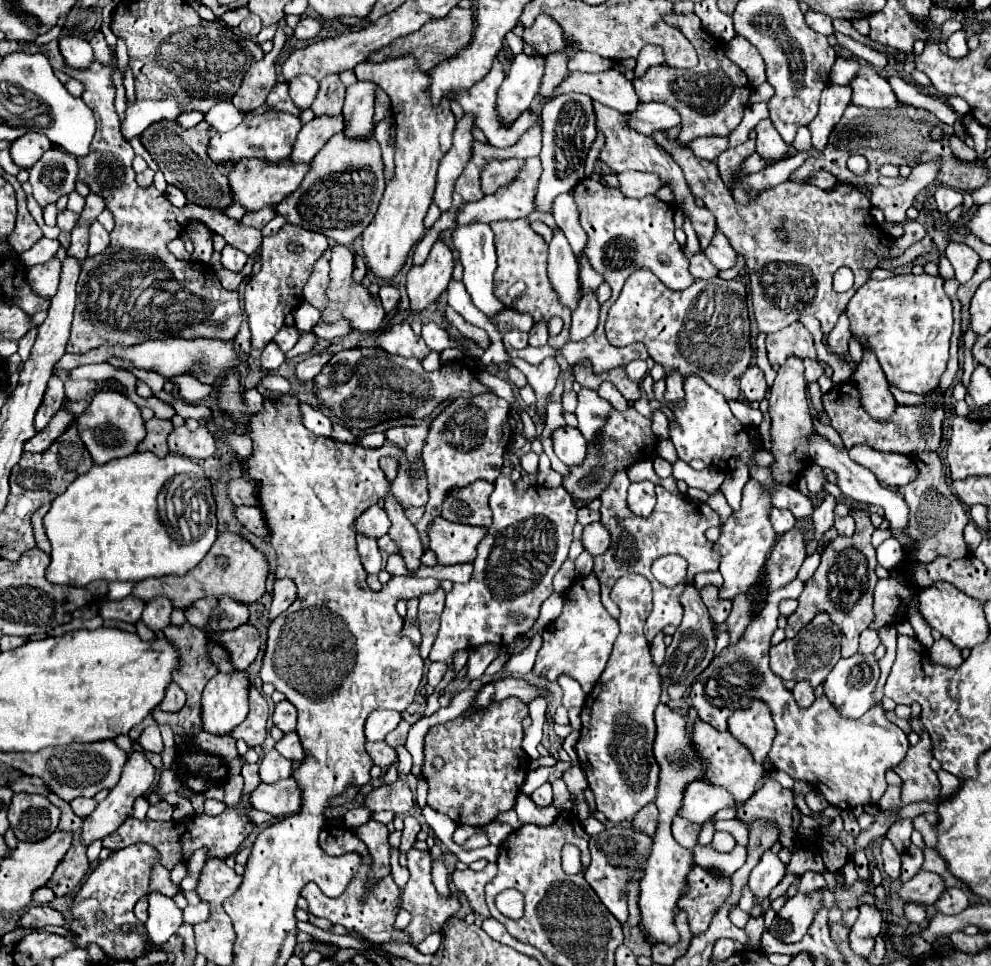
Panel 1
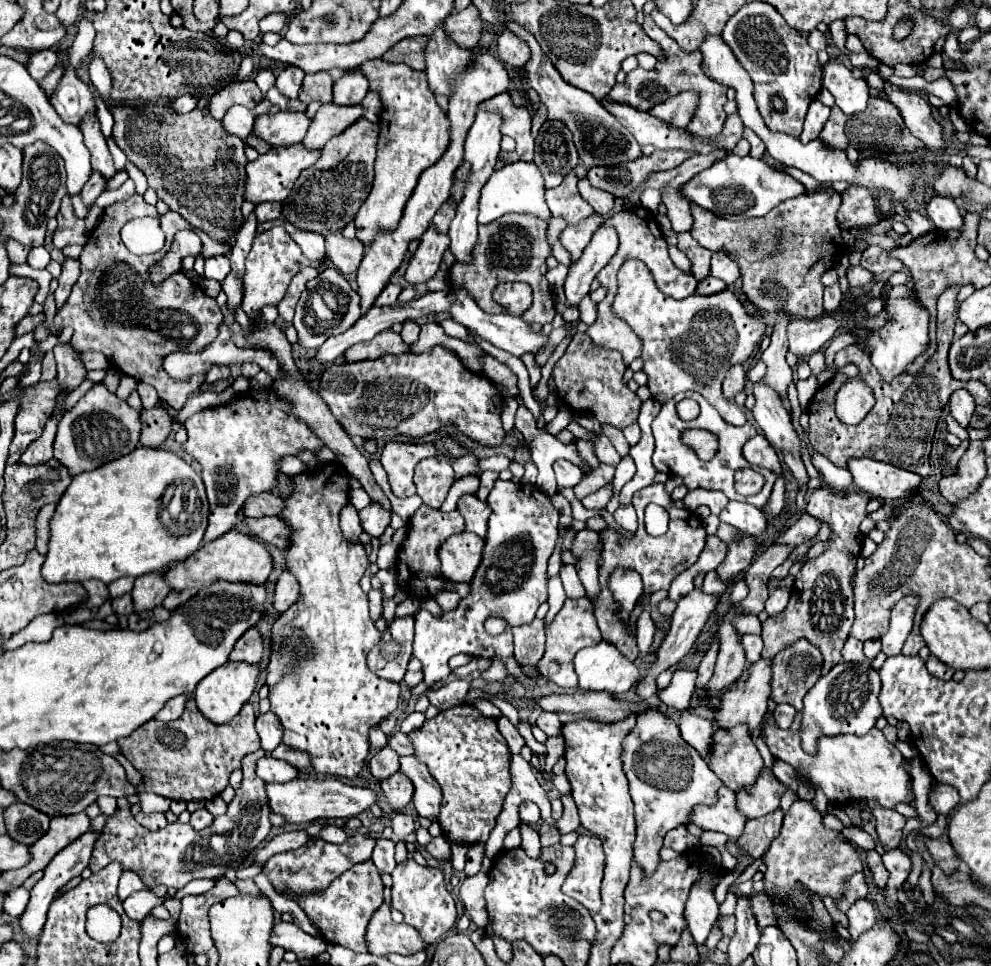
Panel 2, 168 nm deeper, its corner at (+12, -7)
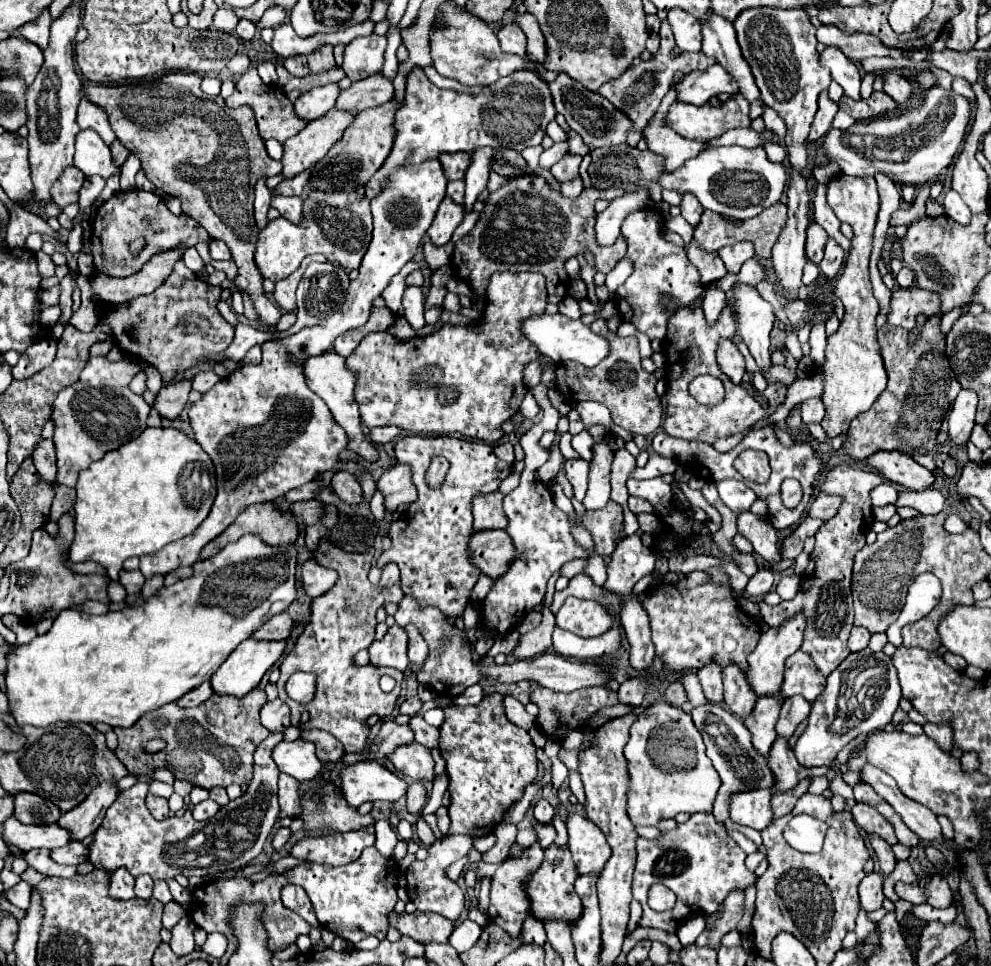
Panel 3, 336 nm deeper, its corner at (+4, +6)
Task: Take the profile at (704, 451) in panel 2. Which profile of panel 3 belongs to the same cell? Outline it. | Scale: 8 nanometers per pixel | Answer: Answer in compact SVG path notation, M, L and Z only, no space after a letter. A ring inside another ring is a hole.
M726 300L726 306L722 308L716 324L708 324L702 304L698 304L696 308L680 306L668 318L668 332L666 338L662 340L662 348L666 354L666 382L668 382L664 424L668 424L668 434L688 441L703 441L713 445L716 440L738 434L754 426L764 416L768 416L768 412L752 396L748 396L748 392L742 386L732 384L730 378L722 374L716 362L718 342L724 338L734 338L734 334L736 334L736 314L732 310L730 300ZM698 374L712 374L724 382L726 398L722 404L706 406L692 400L692 396L688 394L688 382Z

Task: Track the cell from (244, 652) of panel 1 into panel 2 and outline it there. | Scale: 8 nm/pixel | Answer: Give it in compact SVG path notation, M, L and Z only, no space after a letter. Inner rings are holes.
M252 627L248 629L234 645L234 653L230 655L230 661L246 661L246 663L258 663L264 653L262 633Z

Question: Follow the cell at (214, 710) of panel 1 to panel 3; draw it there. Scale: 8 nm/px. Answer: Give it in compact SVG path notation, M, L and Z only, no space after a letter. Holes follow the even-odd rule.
M244 640L212 676L212 690L220 696L242 698L252 692L266 670L280 658L286 642Z

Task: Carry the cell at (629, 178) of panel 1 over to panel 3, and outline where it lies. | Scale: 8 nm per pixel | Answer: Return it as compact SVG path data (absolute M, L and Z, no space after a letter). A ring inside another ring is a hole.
M734 128L734 130L728 130L726 134L718 136L718 138L712 138L706 142L706 148L718 148L718 146L746 146L746 148L752 148L752 146L762 146L764 140L772 138L774 134L766 130L764 138L758 136L752 128Z

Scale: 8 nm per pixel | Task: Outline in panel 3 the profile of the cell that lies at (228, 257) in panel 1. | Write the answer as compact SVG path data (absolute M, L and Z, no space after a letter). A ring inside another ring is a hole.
M214 240L210 244L210 256L212 256L212 260L230 260L232 258L228 246L224 242L220 242L220 240Z

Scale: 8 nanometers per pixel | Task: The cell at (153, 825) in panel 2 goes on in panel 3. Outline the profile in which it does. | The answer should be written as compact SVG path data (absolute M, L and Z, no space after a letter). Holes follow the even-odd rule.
M148 794L148 796L146 796L146 808L150 810L150 814L152 814L156 820L164 820L164 818L170 816L170 808L168 808L168 800L166 800L166 798Z

